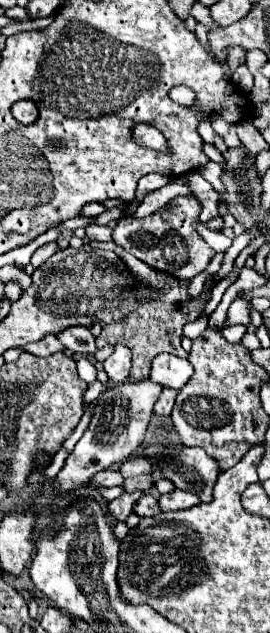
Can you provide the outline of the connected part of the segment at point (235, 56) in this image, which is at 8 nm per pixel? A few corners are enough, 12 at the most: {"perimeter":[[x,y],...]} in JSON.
{"perimeter":[[229,48],[229,68],[233,72],[245,62],[245,50]]}

